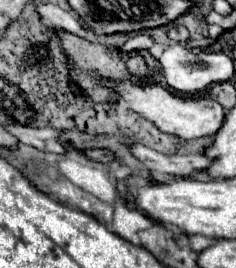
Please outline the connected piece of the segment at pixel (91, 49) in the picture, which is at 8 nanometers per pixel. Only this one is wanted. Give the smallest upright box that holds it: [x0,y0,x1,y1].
[56,30,130,102]

